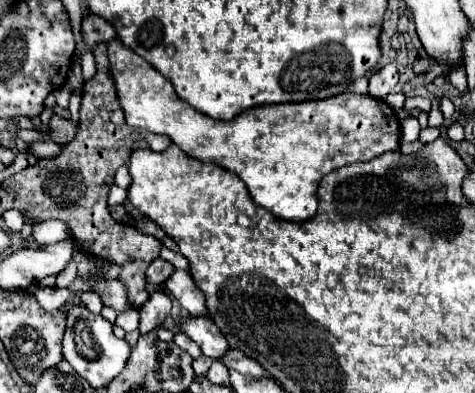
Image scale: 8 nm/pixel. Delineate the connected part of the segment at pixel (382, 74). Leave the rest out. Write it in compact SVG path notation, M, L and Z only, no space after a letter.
M386 64L370 76L368 92L370 92L370 96L384 100L396 84L398 84L398 68L394 64Z

